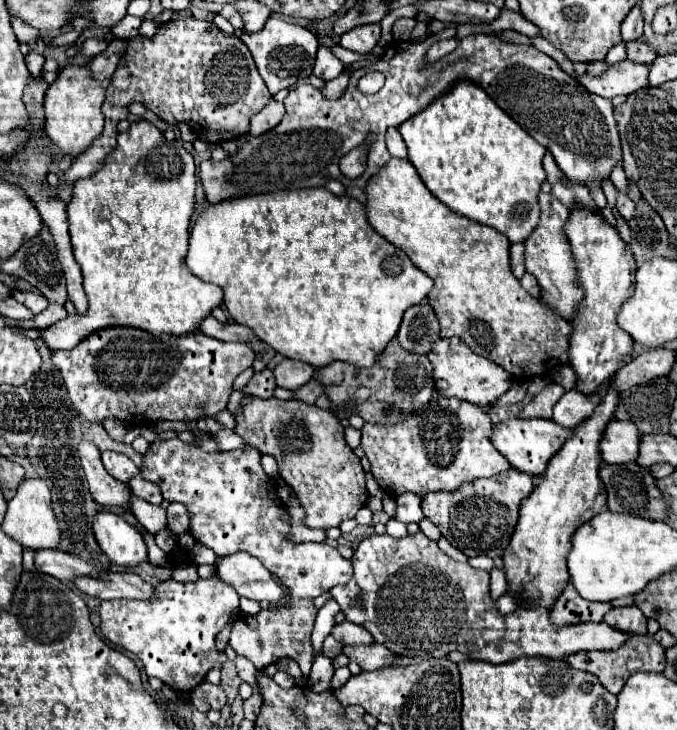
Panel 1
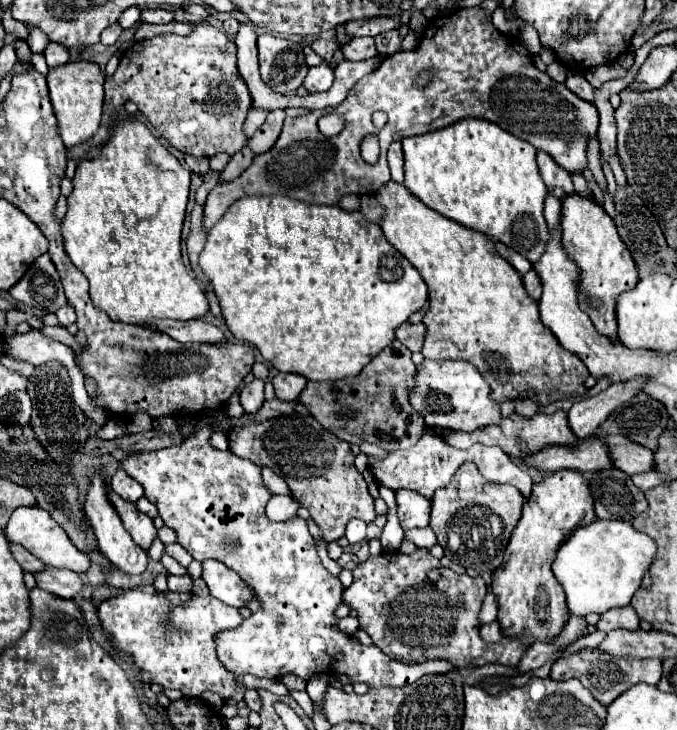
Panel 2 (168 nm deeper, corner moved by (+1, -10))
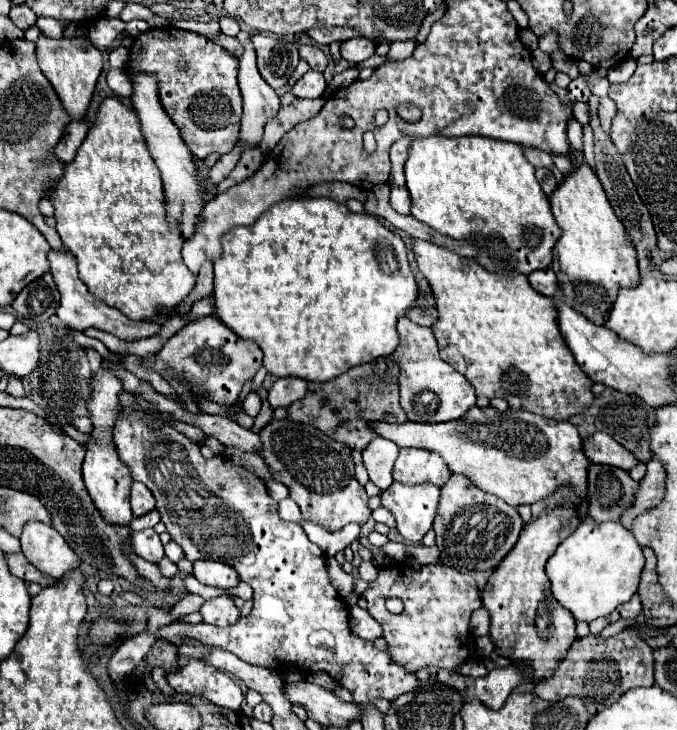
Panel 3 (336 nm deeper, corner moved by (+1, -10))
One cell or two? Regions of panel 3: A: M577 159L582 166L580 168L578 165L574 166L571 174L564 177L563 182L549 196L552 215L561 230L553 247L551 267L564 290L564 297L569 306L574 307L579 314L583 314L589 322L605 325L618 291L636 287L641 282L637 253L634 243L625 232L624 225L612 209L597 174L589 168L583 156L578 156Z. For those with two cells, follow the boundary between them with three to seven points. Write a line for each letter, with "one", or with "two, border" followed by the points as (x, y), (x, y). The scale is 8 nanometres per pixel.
A: one

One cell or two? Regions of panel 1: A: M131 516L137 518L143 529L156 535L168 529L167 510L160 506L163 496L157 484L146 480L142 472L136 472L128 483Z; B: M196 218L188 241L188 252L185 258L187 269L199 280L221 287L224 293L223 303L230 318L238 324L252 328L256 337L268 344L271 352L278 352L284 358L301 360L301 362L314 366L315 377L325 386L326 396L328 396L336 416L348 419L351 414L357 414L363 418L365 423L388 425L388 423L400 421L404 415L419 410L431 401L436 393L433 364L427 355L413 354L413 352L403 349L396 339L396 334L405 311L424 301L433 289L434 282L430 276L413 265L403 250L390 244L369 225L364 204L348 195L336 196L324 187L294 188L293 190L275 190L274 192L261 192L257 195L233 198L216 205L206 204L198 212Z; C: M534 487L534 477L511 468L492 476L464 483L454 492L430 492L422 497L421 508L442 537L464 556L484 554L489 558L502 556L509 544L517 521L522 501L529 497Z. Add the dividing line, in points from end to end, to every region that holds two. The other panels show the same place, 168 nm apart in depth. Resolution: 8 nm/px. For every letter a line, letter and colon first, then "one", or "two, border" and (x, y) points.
A: two, border (131, 493), (145, 499), (159, 505)
B: two, border (395, 338), (386, 344), (370, 366), (358, 366), (347, 361), (335, 360), (316, 369)
C: one

